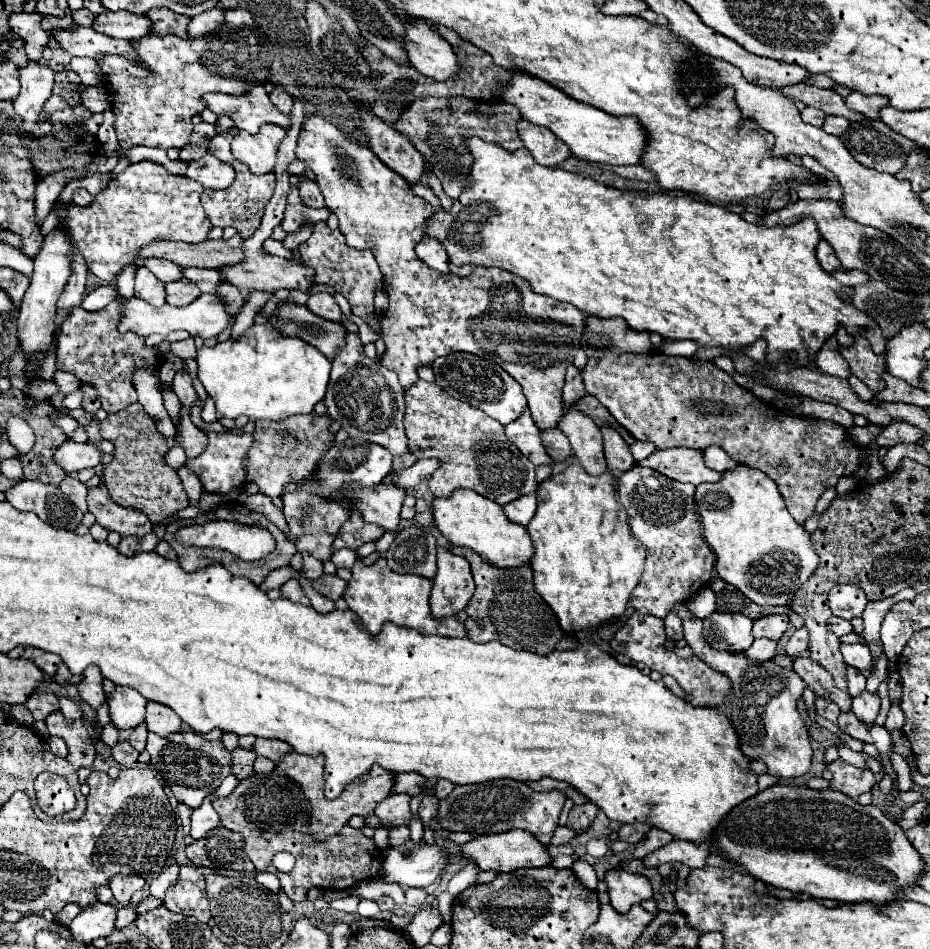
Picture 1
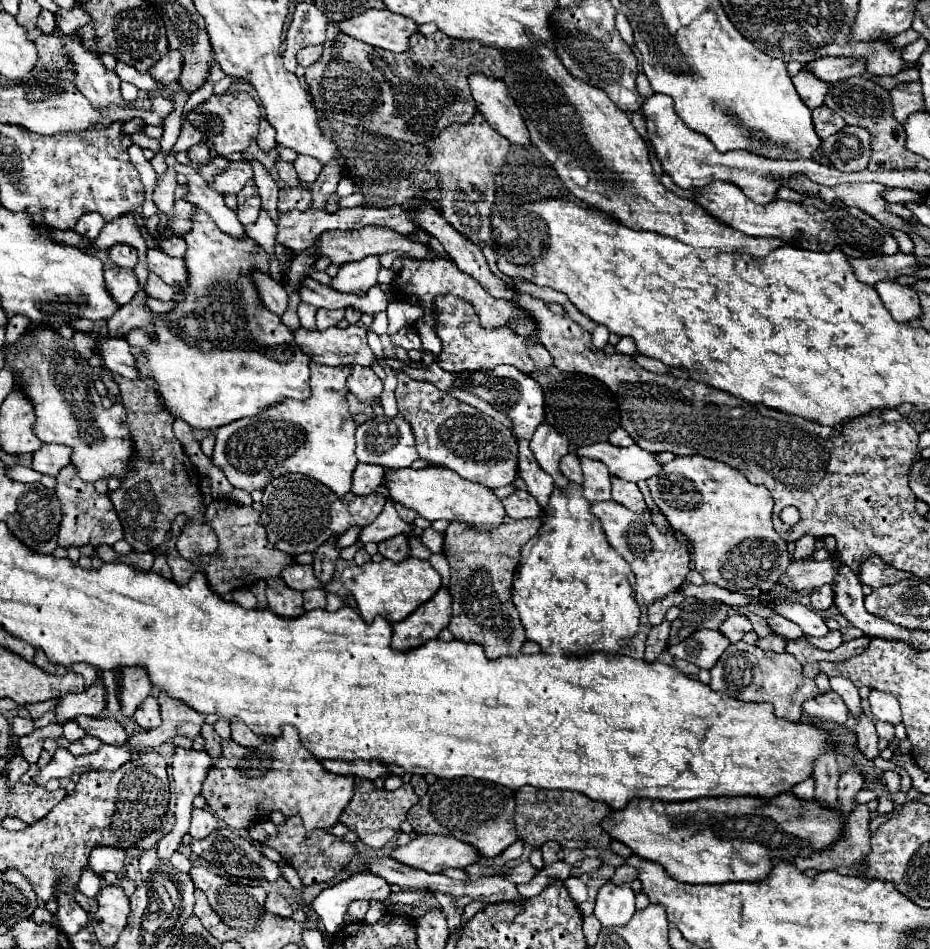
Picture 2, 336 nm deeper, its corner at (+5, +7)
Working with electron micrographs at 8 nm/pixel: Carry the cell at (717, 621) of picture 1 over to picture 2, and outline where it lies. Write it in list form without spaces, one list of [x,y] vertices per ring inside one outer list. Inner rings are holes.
[[[698,629],[690,637],[668,647],[668,653],[678,659],[686,659],[698,667],[710,669],[718,657],[730,647],[730,641],[718,629]]]

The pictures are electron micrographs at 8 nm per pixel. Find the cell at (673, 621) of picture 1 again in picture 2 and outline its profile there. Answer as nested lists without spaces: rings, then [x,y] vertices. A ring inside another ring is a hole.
[[[662,621],[660,625],[652,627],[650,635],[648,635],[648,643],[646,643],[646,653],[644,653],[644,661],[652,663],[658,659],[658,655],[666,649],[668,645],[668,637],[670,637],[670,621]]]

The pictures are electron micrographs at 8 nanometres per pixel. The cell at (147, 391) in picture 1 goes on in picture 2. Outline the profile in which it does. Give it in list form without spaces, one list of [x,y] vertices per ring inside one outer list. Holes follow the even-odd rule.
[[[108,337],[106,341],[98,341],[98,351],[110,371],[126,379],[138,379],[136,359],[130,353],[130,345],[124,337]]]

